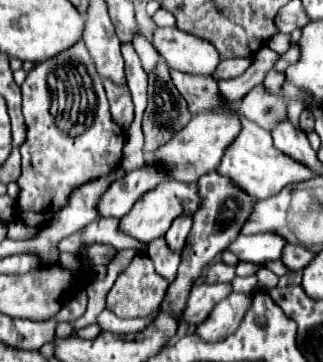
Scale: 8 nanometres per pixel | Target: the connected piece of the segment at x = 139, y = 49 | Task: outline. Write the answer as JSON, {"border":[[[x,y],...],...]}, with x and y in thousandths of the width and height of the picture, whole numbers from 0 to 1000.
{"border":[[[437,97],[415,102],[412,127],[437,166],[446,193],[455,202],[477,199],[495,152],[474,127]]]}

